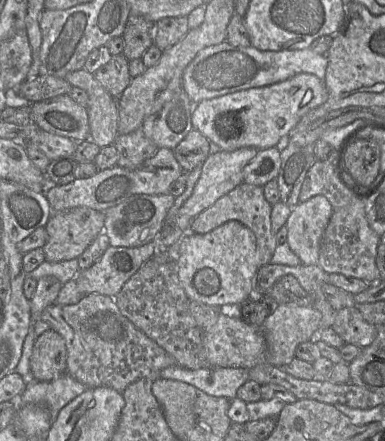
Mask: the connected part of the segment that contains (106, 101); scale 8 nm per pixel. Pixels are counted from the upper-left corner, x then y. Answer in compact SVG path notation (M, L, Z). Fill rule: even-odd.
M84 68L68 73L65 79L88 94L89 139L100 148L113 144L118 135L117 100L94 78L93 73Z

